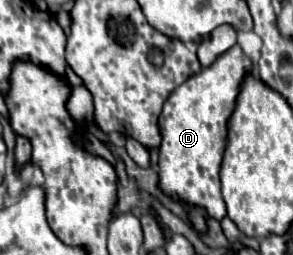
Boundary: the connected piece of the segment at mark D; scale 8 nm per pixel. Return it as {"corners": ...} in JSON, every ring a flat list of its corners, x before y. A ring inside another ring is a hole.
{"corners":[[240,45,222,53,210,67,192,75,176,87,160,115,160,185,174,199,206,207,208,215,222,221,226,205,220,193,220,167,228,139,228,121,236,109,236,97,242,81,252,73,252,59],[246,57,246,59,244,59]]}

